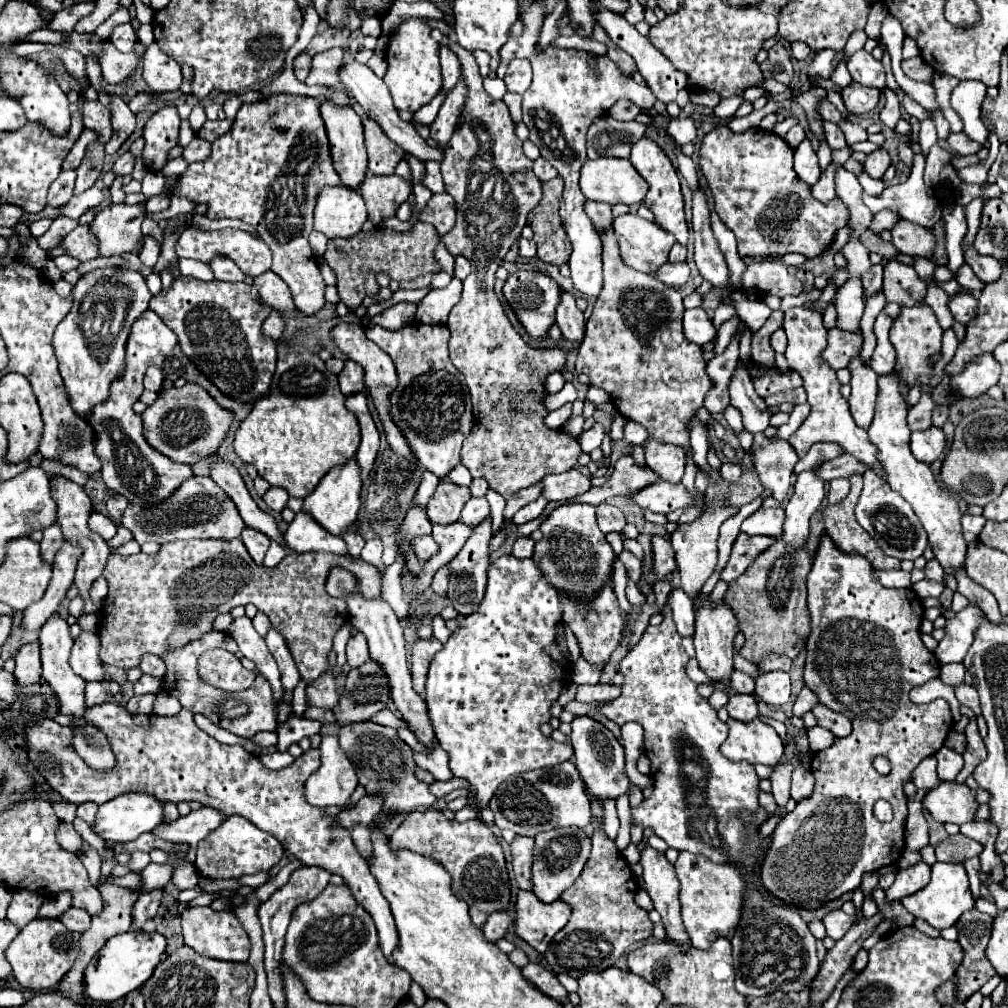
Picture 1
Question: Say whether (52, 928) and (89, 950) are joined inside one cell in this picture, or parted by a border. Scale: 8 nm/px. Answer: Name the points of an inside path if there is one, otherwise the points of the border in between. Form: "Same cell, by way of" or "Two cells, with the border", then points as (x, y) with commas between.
Two cells, with the border (63, 981), (63, 978), (65, 978), (65, 976), (70, 972), (70, 969), (74, 966), (74, 963), (76, 962), (78, 955), (80, 954), (82, 934)

